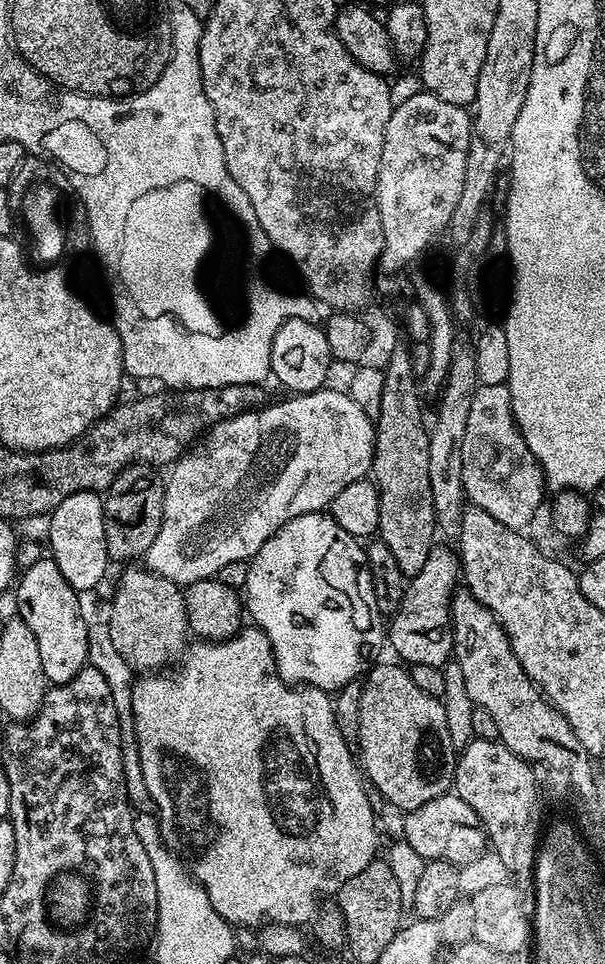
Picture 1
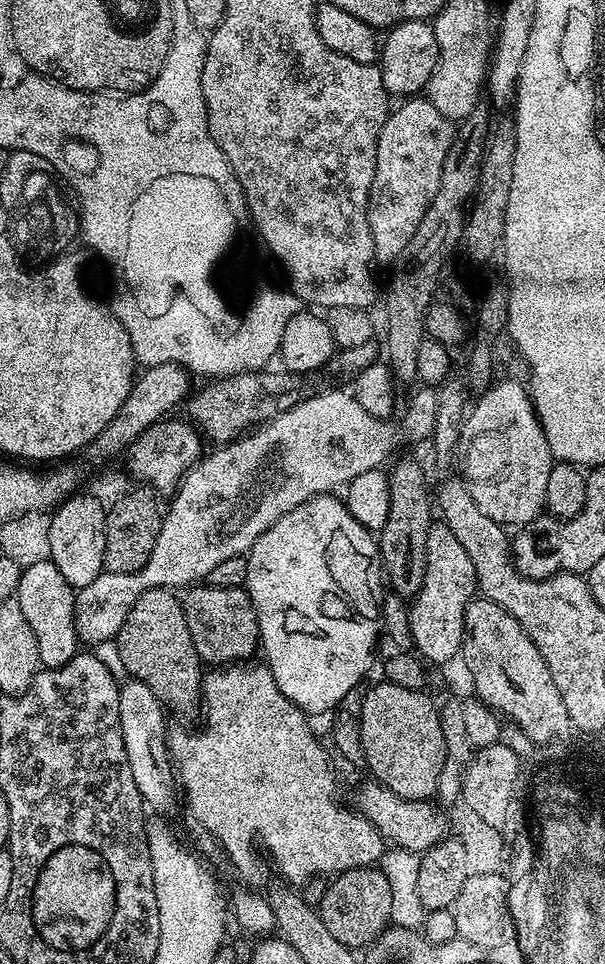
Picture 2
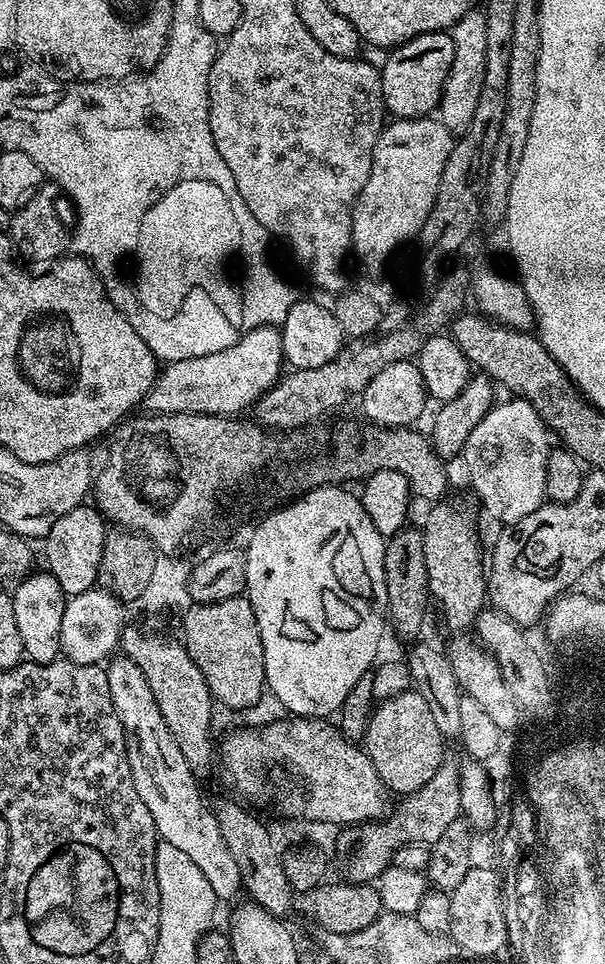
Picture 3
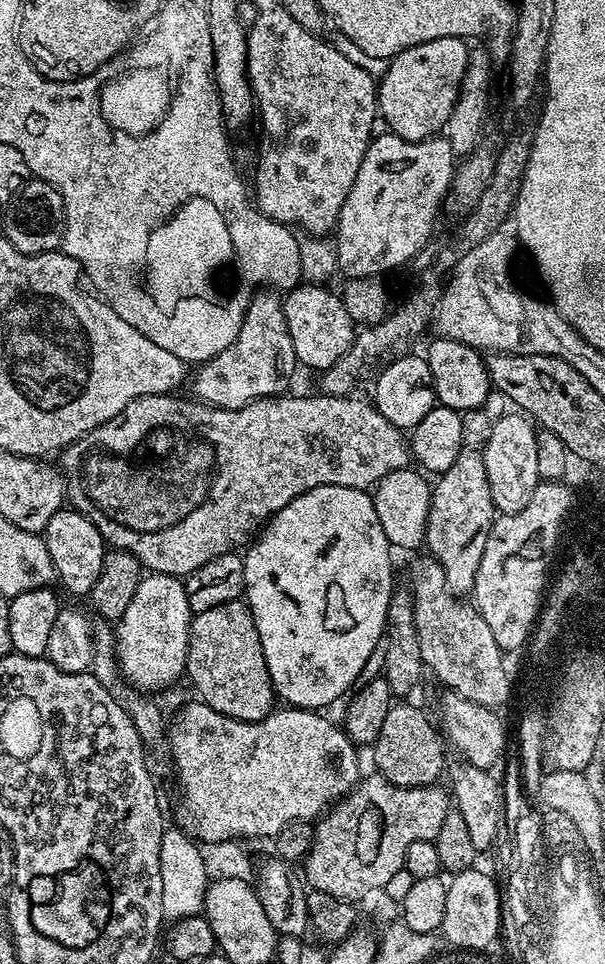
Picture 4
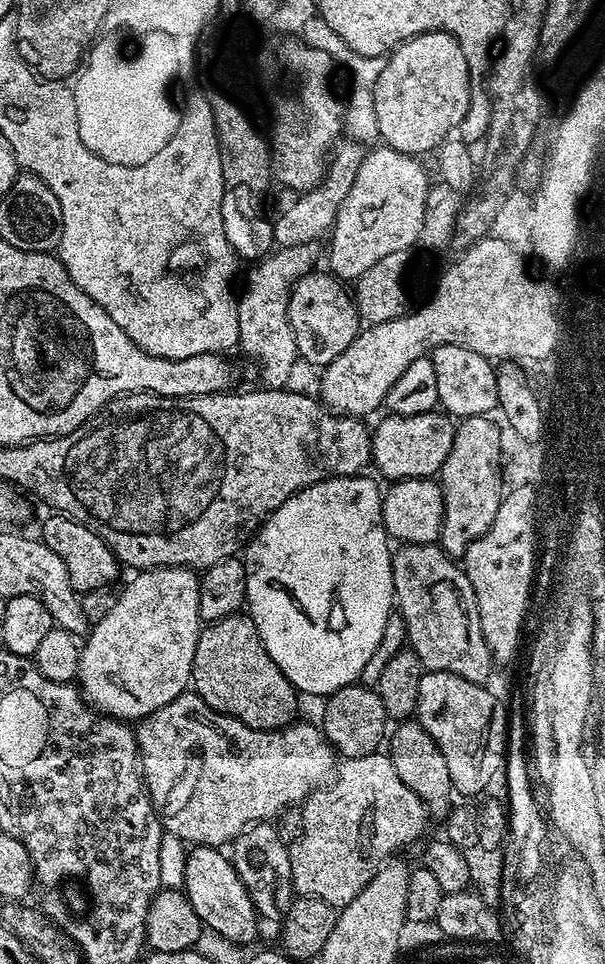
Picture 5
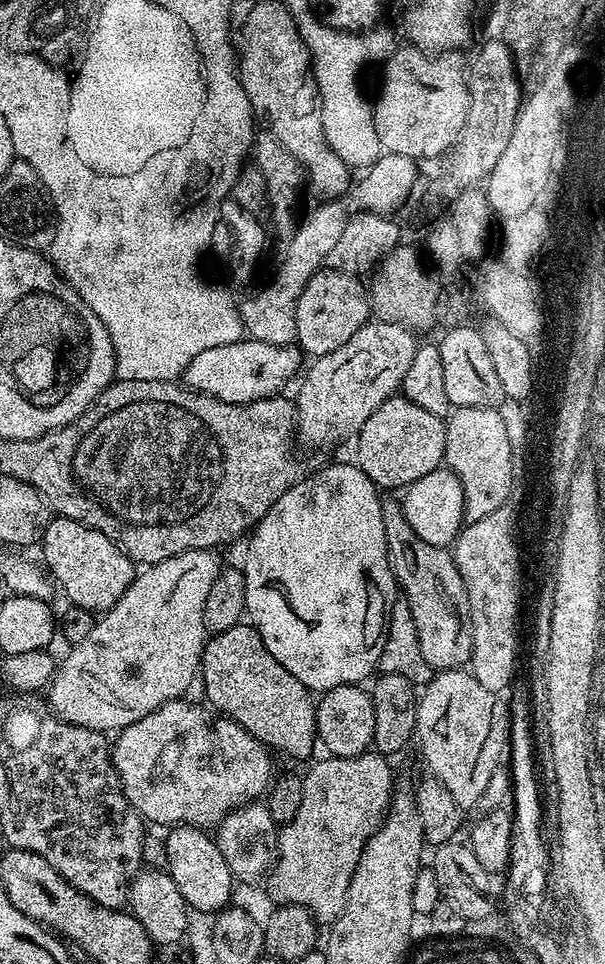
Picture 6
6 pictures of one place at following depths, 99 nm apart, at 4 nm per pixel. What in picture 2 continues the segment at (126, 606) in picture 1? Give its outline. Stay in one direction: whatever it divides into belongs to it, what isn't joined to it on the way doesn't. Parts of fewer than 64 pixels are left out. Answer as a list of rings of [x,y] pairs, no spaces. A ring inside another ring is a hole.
[[[152,588],[143,592],[130,606],[126,614],[126,622],[122,622],[120,633],[117,634],[114,647],[120,655],[120,664],[129,673],[131,679],[138,682],[146,682],[150,690],[159,698],[169,713],[192,712],[202,700],[202,661],[200,655],[194,650],[194,638],[190,638],[190,630],[186,626],[186,614],[184,605],[176,600],[167,588]]]

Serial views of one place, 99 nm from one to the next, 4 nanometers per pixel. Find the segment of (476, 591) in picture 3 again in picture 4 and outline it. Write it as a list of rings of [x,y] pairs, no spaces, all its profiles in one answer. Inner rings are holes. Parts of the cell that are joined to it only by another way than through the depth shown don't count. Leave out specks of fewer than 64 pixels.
[[[476,450],[462,451],[448,470],[435,477],[431,489],[432,501],[424,535],[426,548],[432,551],[429,552],[431,559],[436,560],[445,571],[449,590],[453,595],[464,598],[472,591],[474,578],[478,574],[478,562],[482,562],[482,550],[486,550],[486,538],[498,515],[481,453]]]

